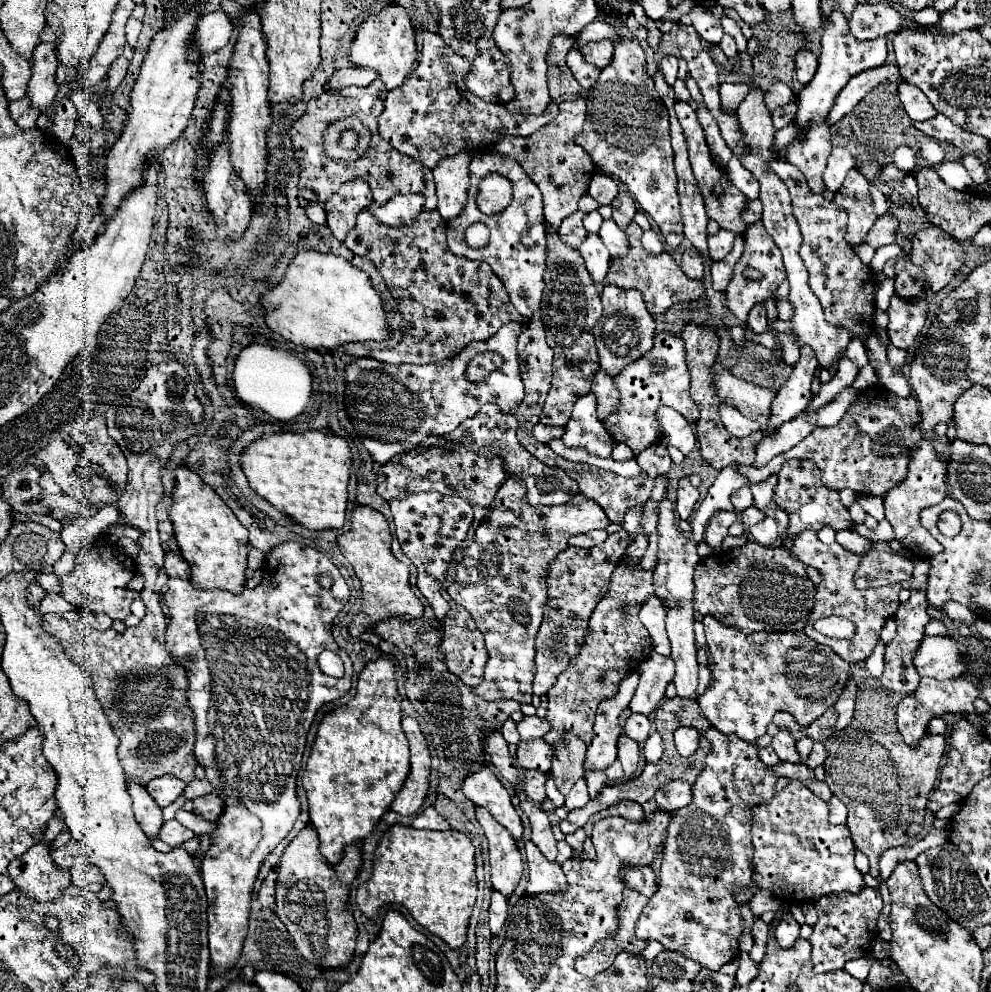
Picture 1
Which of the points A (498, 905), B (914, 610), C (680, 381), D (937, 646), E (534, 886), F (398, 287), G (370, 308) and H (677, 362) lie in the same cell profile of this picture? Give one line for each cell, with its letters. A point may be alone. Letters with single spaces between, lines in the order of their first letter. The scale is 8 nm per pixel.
A
B
C H
D
E
F
G

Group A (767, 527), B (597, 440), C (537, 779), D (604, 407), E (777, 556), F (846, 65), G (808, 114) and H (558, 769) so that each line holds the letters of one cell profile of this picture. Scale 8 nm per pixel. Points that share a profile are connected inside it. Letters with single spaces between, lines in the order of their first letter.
A
B
C
D
E
F G
H

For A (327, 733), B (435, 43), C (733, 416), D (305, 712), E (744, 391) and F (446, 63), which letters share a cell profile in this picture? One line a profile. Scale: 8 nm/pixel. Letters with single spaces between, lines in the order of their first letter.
A
B F
C
D
E

